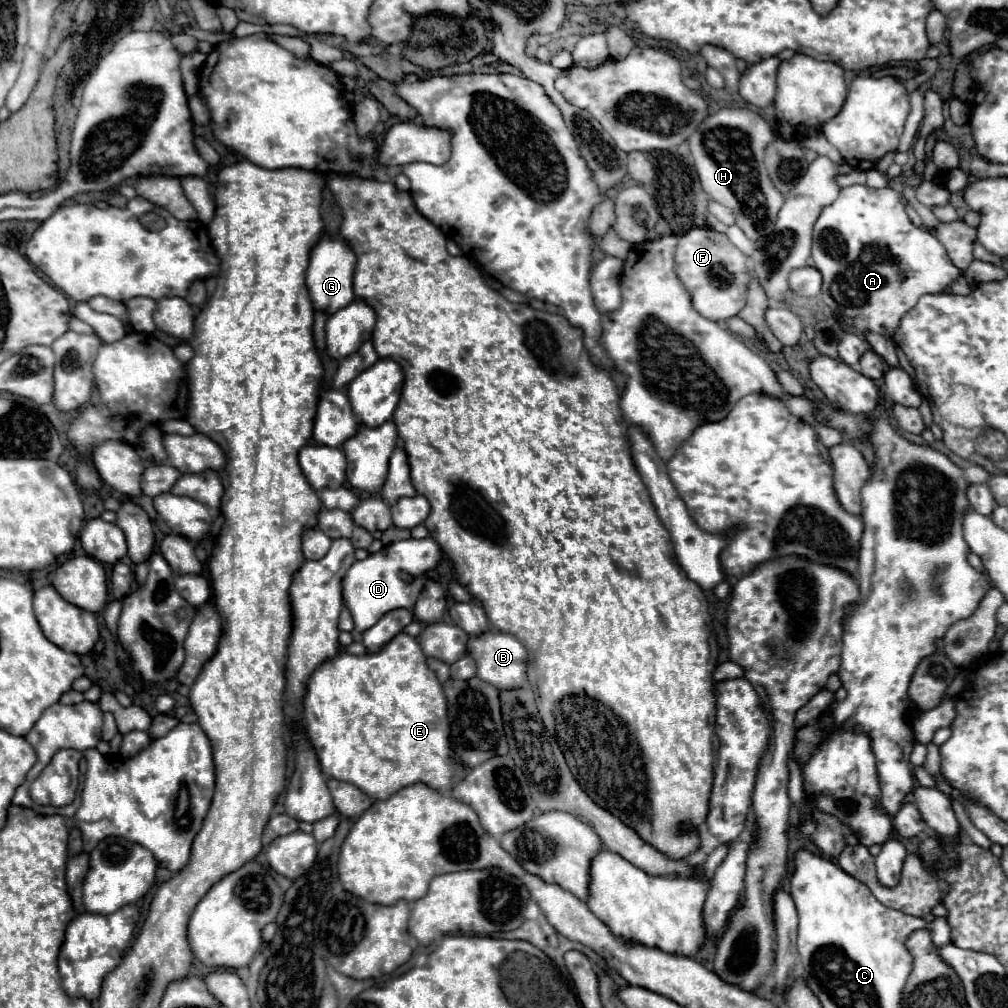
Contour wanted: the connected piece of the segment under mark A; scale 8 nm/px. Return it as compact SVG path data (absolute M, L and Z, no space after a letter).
M853 185L841 189L837 201L825 207L813 229L813 265L823 275L821 299L823 303L849 327L861 333L877 333L893 337L901 325L903 315L913 309L921 295L945 293L959 277L961 271L951 263L939 239L921 227L915 227L905 213L901 193L891 187L873 189L867 185Z

